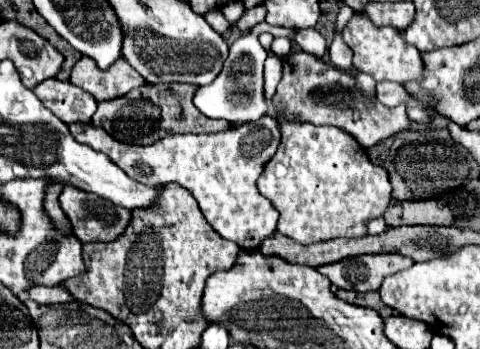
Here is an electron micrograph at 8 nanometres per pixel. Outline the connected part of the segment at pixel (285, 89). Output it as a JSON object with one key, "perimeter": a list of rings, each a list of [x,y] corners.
{"perimeter":[[[292,52],[290,56],[282,58],[284,76],[280,86],[272,98],[276,110],[282,106],[288,118],[298,118],[302,122],[310,122],[316,126],[336,126],[344,132],[352,134],[362,148],[372,148],[382,140],[404,132],[410,128],[410,118],[406,114],[406,104],[398,104],[388,108],[374,98],[374,106],[364,104],[362,92],[356,88],[356,78],[346,70],[338,70],[328,62],[308,54],[308,52]]]}

